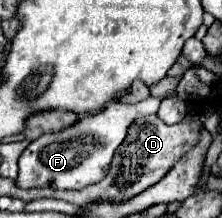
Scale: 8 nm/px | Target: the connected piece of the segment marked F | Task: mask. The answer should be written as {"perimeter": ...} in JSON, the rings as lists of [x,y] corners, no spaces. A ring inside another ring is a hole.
{"perimeter":[[[147,98],[141,100],[137,104],[123,104],[123,102],[111,102],[105,106],[103,112],[95,114],[95,116],[83,116],[83,120],[79,120],[75,126],[63,130],[63,132],[53,132],[53,134],[43,134],[41,138],[33,140],[23,154],[19,156],[19,176],[17,176],[17,184],[21,188],[55,188],[55,190],[81,190],[87,188],[95,182],[101,182],[103,176],[107,174],[109,166],[111,166],[111,158],[115,156],[115,150],[119,148],[119,144],[123,142],[123,138],[127,136],[127,130],[131,126],[131,122],[135,118],[141,116],[149,116],[149,114],[157,114],[159,110],[159,98]]]}

